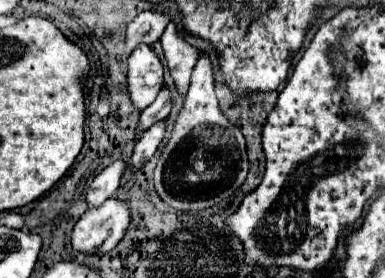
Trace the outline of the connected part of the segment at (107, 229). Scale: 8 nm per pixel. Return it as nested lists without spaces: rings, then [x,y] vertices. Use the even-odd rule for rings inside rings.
[[[110,198],[106,200],[102,206],[98,208],[88,208],[82,218],[76,222],[74,226],[74,232],[72,232],[72,248],[76,252],[82,252],[82,254],[108,254],[110,250],[116,248],[116,244],[122,240],[126,228],[130,224],[130,210],[128,210],[128,204],[122,202],[122,200],[116,200],[116,198]]]

